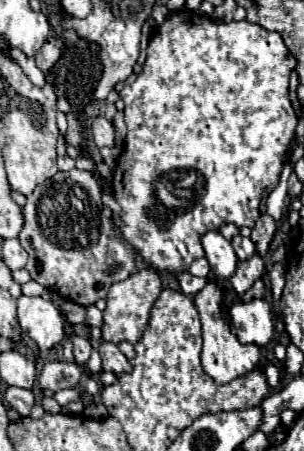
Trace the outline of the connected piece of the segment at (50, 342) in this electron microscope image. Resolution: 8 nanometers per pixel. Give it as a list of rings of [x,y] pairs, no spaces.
[[[18,297],[20,329],[42,349],[48,351],[64,341],[62,315],[46,297]]]

